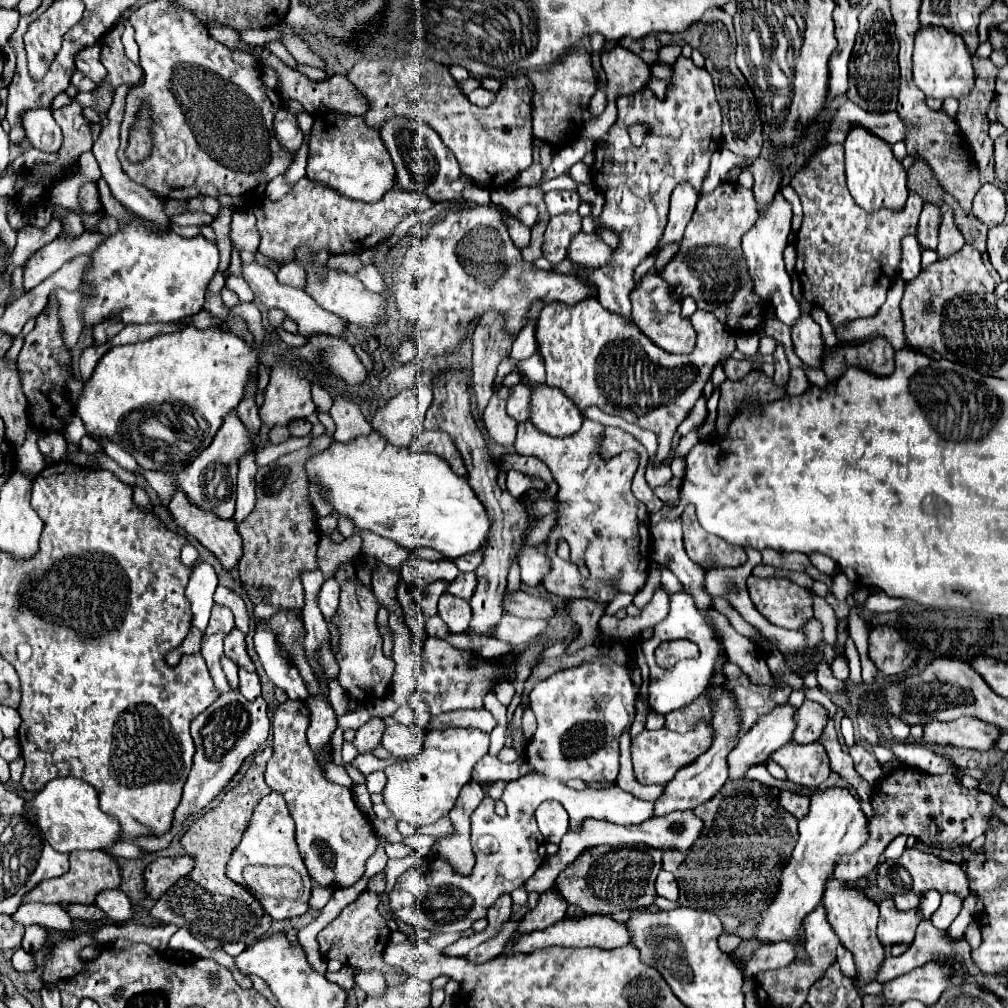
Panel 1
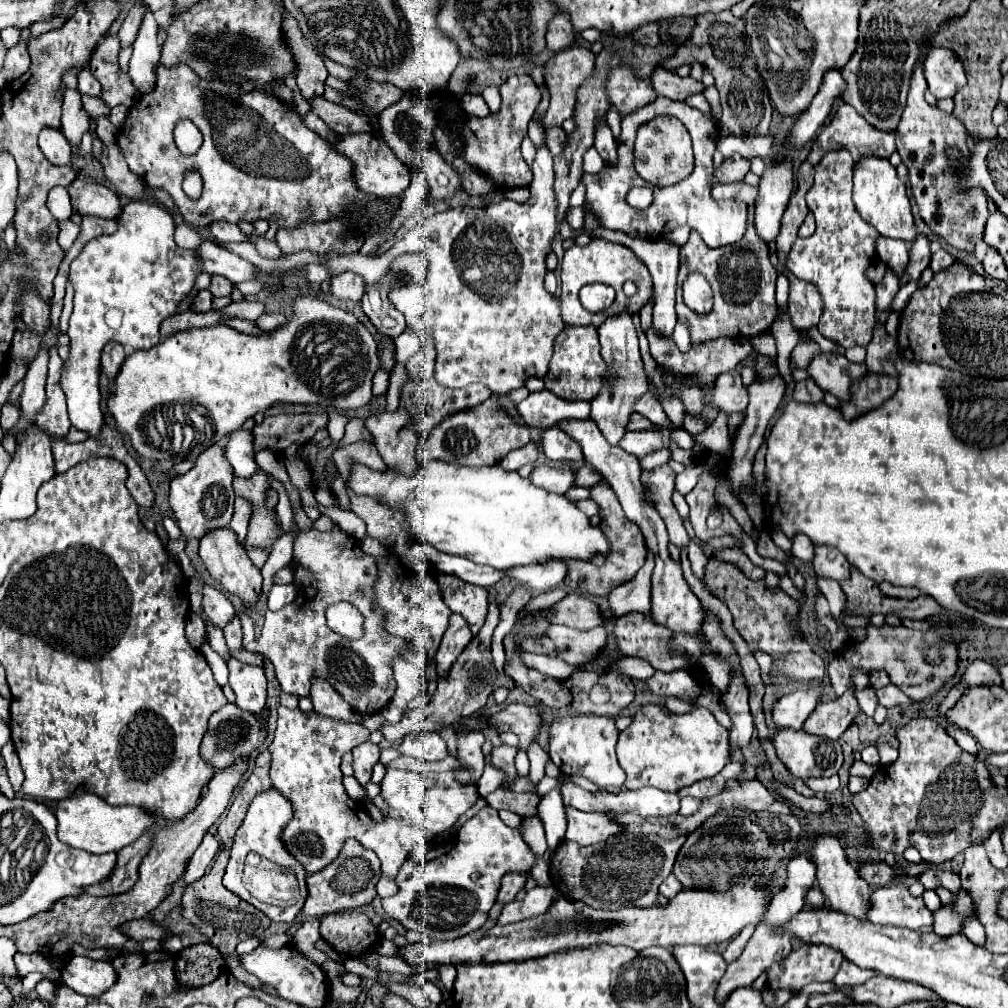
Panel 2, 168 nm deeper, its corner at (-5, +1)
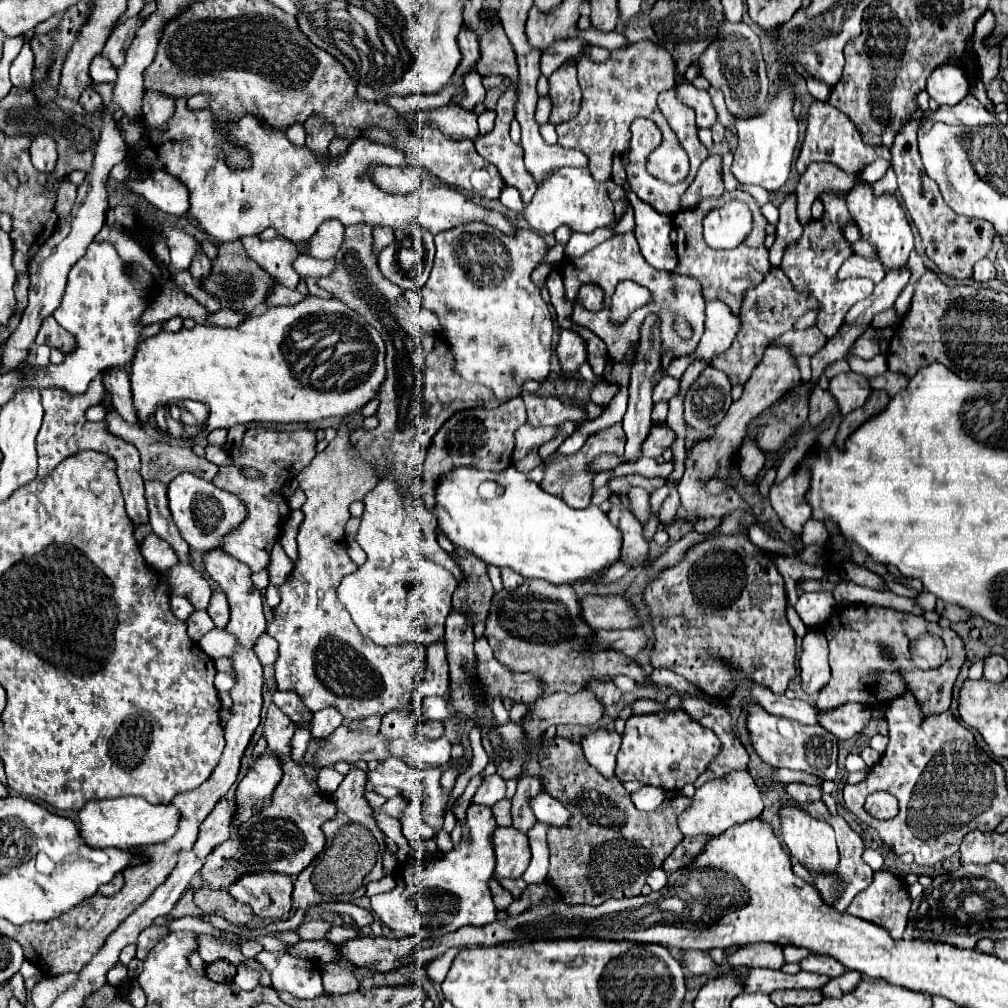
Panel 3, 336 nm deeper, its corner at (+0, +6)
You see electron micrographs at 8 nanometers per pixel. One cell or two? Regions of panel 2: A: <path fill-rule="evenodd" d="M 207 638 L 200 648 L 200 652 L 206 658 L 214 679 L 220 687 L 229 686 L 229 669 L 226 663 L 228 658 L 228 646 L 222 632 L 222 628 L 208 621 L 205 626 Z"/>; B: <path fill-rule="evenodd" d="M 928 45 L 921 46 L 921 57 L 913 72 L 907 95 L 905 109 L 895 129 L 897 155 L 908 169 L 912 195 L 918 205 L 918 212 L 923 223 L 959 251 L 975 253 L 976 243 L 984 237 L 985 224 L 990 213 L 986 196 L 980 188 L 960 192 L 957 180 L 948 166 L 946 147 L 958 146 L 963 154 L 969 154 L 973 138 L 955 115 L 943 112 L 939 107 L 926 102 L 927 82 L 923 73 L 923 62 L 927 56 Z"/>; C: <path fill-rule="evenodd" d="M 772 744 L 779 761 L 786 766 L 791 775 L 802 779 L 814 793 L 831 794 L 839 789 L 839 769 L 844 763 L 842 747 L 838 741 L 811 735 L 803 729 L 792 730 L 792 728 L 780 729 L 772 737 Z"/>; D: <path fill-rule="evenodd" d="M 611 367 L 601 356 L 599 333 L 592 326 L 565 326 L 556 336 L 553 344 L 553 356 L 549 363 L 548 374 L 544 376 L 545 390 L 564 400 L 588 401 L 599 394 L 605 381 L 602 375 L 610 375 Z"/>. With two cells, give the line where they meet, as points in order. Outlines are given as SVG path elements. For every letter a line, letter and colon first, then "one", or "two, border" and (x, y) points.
A: two, border (207, 637), (212, 649), (225, 660)
B: one
C: two, border (836, 774), (825, 777), (811, 776), (804, 780)
D: one

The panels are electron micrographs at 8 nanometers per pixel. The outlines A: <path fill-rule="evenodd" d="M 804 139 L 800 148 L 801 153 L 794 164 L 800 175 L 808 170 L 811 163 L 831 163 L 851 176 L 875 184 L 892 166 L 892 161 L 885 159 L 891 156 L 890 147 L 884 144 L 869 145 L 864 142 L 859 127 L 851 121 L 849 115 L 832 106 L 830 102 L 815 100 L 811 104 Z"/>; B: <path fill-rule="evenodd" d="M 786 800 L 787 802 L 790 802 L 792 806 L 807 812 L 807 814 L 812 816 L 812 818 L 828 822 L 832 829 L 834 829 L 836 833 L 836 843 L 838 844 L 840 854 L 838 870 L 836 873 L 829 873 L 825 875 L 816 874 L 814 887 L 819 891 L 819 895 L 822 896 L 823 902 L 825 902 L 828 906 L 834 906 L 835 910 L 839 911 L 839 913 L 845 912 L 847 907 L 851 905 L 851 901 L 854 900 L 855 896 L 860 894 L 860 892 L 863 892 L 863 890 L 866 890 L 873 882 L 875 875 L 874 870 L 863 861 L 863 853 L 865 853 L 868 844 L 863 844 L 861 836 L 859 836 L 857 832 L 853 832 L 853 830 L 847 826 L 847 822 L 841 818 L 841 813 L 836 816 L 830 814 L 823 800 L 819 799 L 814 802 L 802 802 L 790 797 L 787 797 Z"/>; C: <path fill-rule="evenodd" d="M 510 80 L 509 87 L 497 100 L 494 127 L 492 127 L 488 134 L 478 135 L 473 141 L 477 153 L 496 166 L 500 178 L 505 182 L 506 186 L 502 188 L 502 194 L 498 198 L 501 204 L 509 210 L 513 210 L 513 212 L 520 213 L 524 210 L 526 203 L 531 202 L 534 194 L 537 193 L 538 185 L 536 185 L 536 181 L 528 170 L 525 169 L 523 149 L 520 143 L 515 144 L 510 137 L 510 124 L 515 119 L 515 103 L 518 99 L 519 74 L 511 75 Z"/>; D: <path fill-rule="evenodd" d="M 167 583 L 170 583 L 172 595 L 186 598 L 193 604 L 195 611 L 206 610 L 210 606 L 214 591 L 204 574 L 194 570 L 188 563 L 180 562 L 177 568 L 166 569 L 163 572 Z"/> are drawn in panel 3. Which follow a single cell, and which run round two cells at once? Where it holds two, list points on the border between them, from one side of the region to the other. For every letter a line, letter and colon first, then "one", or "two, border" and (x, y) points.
A: two, border (884, 158), (875, 159), (857, 176)
B: one
C: two, border (506, 186), (512, 185), (526, 202)
D: one

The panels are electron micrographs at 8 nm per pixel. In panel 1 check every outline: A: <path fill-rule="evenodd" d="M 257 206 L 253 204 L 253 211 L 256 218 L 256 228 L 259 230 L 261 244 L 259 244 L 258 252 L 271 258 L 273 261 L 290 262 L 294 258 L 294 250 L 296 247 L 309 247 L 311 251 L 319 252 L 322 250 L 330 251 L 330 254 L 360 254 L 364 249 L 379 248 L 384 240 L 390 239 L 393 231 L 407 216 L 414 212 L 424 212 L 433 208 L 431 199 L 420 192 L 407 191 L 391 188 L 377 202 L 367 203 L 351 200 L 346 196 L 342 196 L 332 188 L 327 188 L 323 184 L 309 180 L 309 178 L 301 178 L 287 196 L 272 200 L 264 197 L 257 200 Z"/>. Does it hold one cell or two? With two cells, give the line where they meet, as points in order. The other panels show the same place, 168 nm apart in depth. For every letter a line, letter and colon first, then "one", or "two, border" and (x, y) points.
A: one

